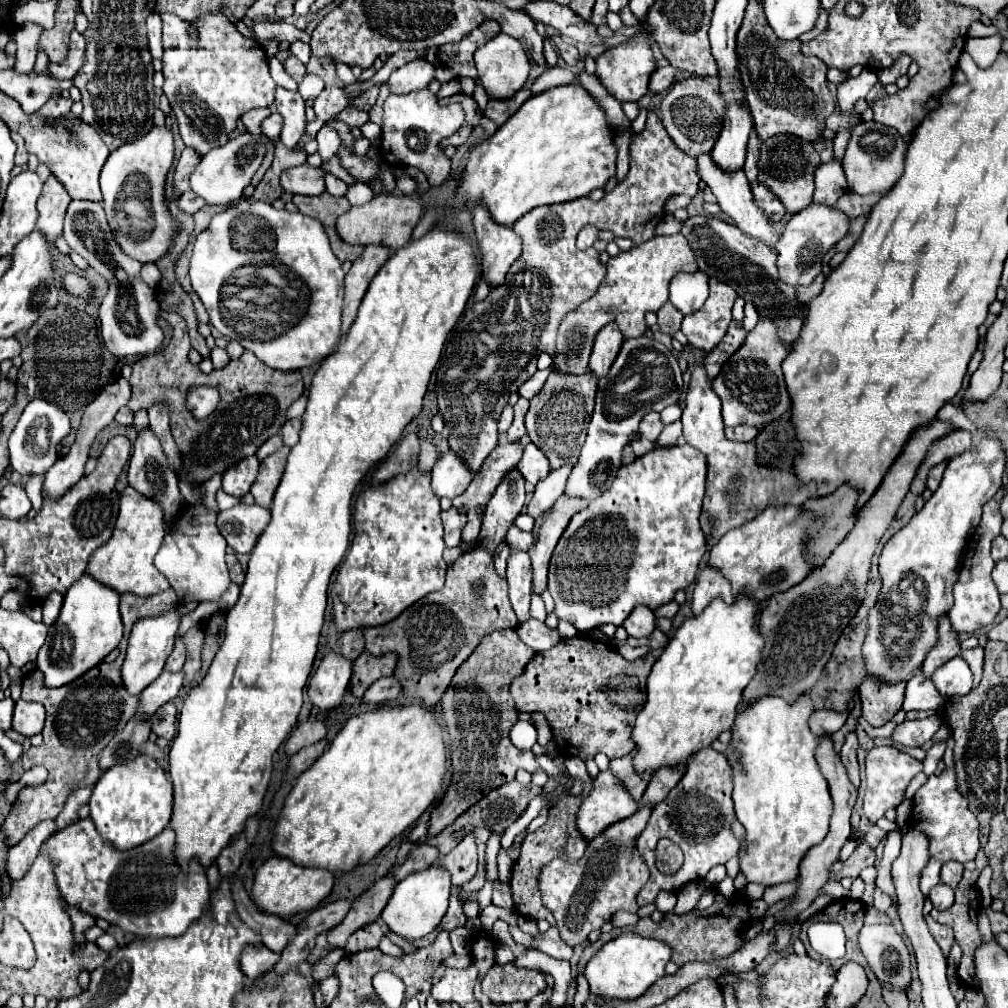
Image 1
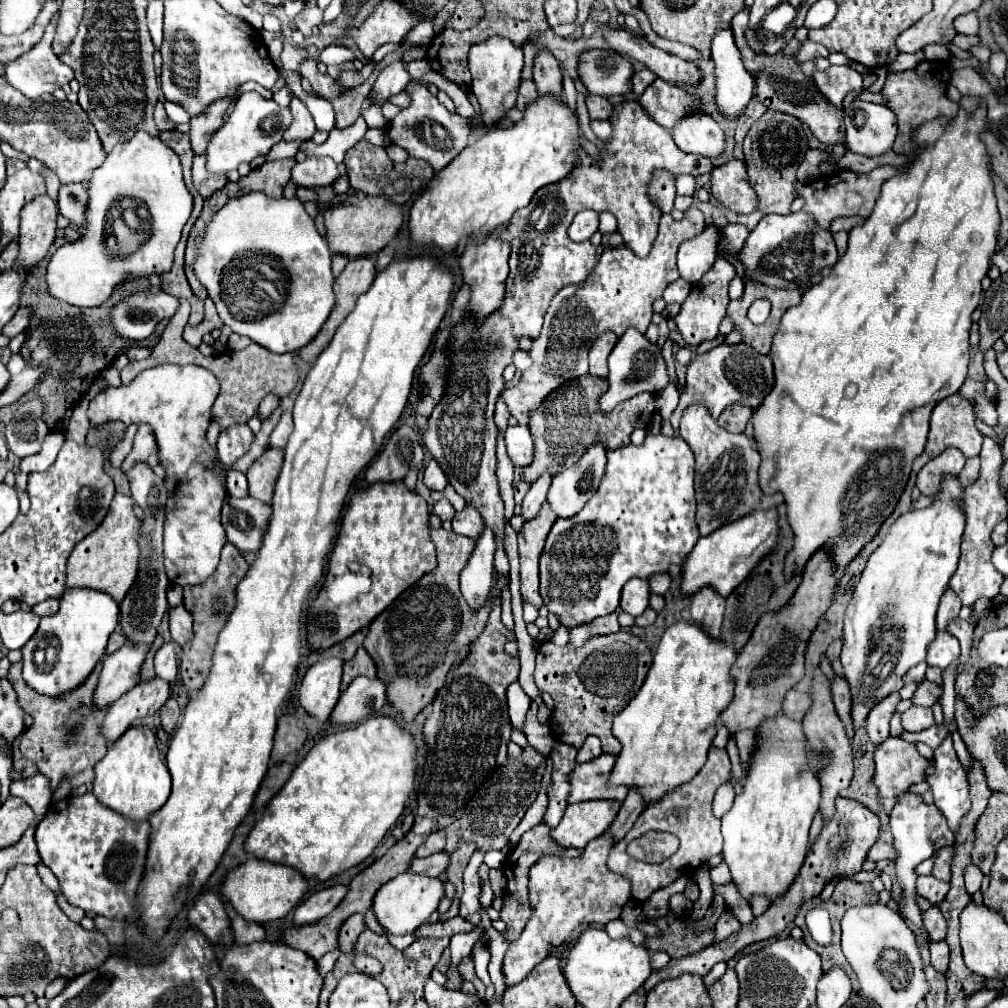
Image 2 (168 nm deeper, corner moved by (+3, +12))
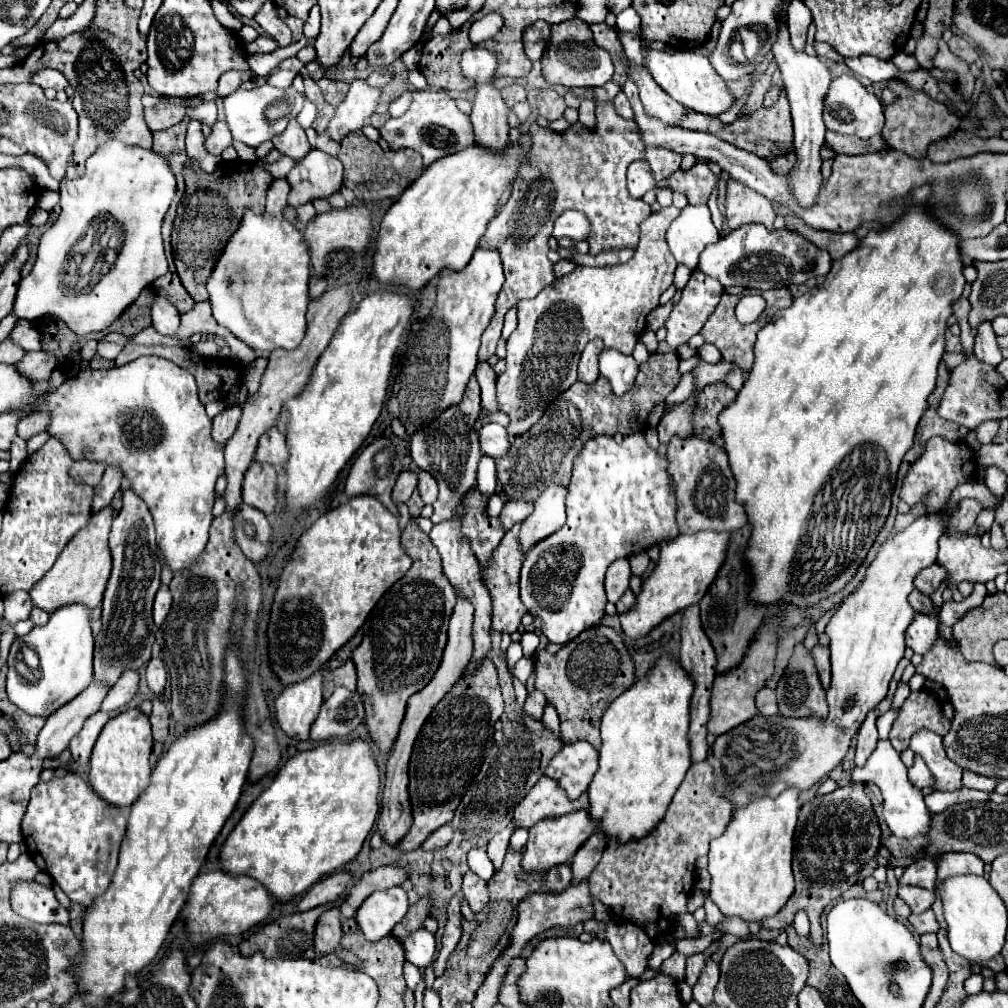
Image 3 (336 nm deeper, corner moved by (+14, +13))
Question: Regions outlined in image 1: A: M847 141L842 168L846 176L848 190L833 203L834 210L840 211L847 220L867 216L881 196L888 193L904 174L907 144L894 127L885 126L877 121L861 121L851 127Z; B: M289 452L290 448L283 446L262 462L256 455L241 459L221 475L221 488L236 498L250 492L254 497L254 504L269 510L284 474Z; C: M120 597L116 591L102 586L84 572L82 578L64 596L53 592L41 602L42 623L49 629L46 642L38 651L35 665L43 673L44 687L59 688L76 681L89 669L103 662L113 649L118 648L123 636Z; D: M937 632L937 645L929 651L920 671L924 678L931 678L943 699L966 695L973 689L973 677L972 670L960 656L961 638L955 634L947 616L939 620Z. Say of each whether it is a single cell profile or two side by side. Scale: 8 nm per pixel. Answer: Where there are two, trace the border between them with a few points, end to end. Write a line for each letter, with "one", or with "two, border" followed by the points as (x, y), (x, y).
A: two, border (848, 189), (858, 194), (878, 192), (881, 195)
B: two, border (260, 461), (256, 476), (249, 487), (250, 491)
C: two, border (63, 596), (58, 615), (50, 627)
D: two, border (959, 656), (953, 656), (938, 666), (931, 674), (931, 678)

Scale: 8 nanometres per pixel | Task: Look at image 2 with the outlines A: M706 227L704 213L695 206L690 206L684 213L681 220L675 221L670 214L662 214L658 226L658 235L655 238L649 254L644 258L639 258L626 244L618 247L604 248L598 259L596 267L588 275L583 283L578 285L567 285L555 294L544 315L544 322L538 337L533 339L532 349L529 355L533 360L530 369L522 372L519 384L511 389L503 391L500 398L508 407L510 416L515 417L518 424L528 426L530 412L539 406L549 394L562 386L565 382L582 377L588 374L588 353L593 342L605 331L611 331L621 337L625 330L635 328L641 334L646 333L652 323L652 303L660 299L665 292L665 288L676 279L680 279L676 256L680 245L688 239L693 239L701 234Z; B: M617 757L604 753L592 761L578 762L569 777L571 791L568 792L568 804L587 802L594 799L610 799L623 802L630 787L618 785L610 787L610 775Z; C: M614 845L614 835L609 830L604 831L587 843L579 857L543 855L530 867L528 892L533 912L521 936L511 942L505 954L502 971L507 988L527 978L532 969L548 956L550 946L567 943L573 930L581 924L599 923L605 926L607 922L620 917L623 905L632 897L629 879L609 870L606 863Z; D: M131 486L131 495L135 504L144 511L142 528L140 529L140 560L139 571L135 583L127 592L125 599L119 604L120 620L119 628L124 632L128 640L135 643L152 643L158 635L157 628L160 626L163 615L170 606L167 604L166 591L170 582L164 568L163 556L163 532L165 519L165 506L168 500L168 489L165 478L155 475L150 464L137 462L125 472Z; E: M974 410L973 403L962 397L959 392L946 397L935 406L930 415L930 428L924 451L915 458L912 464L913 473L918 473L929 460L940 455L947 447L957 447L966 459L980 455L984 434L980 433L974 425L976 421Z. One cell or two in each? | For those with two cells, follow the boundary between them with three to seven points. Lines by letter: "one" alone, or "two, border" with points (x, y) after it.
A: one
B: one
C: one
D: one
E: one

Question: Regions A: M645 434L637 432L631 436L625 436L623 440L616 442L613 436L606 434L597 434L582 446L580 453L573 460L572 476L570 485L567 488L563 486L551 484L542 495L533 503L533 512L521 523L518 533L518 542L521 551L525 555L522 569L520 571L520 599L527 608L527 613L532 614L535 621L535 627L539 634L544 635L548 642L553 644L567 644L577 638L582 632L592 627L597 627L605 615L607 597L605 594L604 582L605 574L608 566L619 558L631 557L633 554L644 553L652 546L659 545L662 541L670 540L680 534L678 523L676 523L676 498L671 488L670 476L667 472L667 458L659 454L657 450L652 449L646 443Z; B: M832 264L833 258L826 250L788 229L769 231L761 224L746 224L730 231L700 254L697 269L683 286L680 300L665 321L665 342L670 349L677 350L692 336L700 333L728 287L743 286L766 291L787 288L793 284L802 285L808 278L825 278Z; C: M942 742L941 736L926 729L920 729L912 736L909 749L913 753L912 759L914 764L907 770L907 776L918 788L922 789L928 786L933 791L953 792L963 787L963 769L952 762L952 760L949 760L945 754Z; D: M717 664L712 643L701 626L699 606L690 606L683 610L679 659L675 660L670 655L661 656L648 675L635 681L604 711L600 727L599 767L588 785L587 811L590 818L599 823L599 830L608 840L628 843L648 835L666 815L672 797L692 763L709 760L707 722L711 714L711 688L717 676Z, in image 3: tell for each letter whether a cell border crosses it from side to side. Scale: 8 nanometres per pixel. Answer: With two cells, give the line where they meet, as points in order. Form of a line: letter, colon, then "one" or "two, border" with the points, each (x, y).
A: two, border (567, 488), (564, 500), (565, 522), (549, 536), (538, 541), (525, 555)
B: two, border (697, 269), (713, 277), (724, 289)
C: two, border (913, 756), (917, 754), (923, 760), (934, 779), (933, 788)
D: two, border (678, 660), (693, 682), (687, 732), (689, 758), (693, 762)

